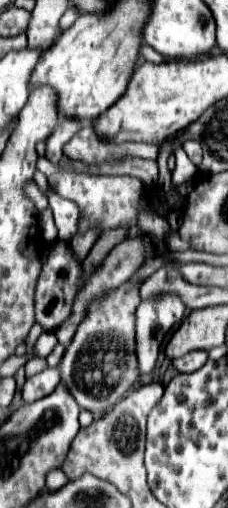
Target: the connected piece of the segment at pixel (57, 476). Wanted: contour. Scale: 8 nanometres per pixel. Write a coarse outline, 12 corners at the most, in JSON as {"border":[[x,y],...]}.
{"border":[[54,469],[46,477],[46,487],[58,491],[68,483],[62,469]]}

